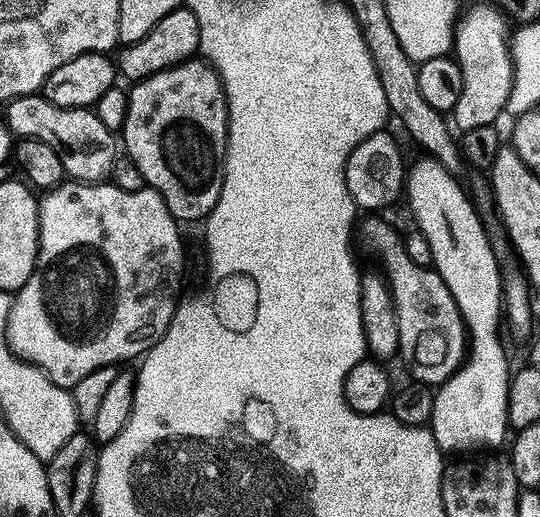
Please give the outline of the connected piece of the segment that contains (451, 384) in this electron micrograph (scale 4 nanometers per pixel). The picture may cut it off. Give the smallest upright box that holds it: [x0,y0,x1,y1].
[406,157,514,453]

